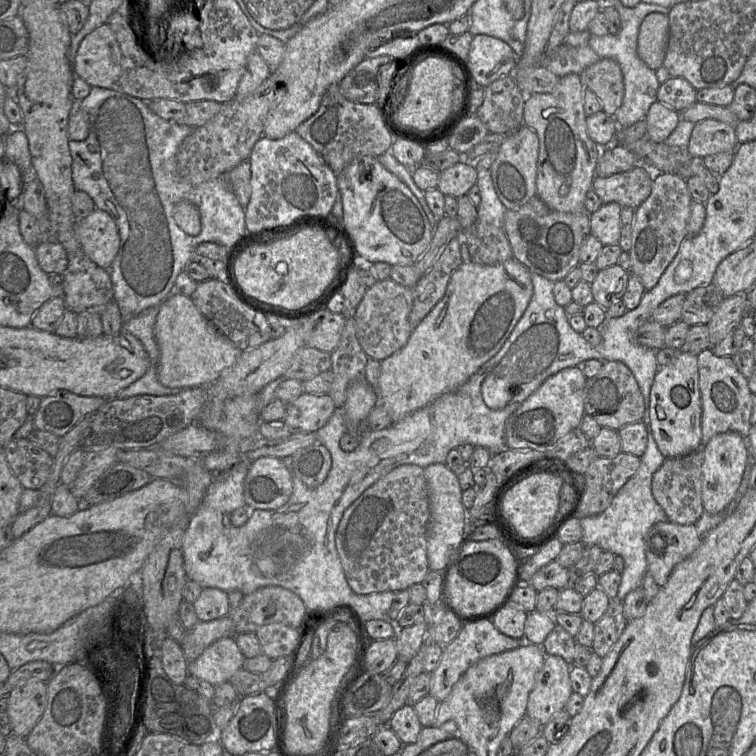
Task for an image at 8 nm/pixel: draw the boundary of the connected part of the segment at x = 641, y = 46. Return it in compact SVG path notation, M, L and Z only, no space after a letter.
M661 13L648 14L641 23L637 54L652 70L659 69L666 56L669 40L669 18Z

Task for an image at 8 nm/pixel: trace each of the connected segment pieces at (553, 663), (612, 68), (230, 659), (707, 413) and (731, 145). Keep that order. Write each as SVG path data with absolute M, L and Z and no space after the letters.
M546 654L542 669L536 674L529 694L526 715L544 726L553 714L564 710L573 693L571 665L563 658Z
M602 58L580 73L584 88L595 93L602 111L614 116L624 97L624 80L619 64L611 58Z
M223 637L206 648L196 660L188 663L188 672L216 687L229 682L243 668L244 660L245 656L236 644L235 637Z
M711 349L700 352L697 361L702 403L702 446L719 433L737 432L747 437L752 426L752 400L748 379L739 372L731 357L718 357Z
M705 119L694 124L687 150L693 158L704 158L721 152L734 153L738 145L734 126Z

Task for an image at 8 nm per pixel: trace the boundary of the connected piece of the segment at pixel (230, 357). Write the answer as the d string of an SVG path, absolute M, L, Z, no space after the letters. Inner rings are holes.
M179 294L169 295L160 303L154 337L159 349L158 380L168 388L206 387L242 352L201 314L190 297Z

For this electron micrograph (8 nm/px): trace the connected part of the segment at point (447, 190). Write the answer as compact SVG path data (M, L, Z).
M464 159L452 167L439 173L437 189L445 195L455 198L467 195L468 191L477 182L475 163Z

